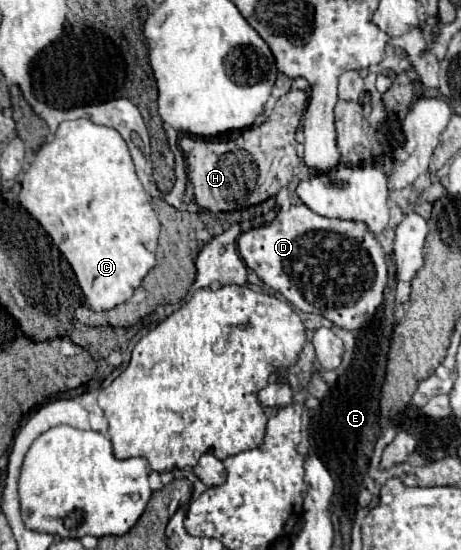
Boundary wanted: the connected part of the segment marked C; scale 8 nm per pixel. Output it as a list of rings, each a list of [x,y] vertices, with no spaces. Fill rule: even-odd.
[[[89,119],[63,121],[53,141],[43,143],[23,175],[19,203],[41,223],[51,235],[53,243],[71,263],[77,281],[83,289],[89,309],[107,311],[125,303],[133,291],[141,285],[149,269],[157,264],[157,237],[161,231],[161,219],[153,211],[151,202],[158,197],[147,193],[141,179],[137,179],[125,139],[113,127],[95,125]]]

